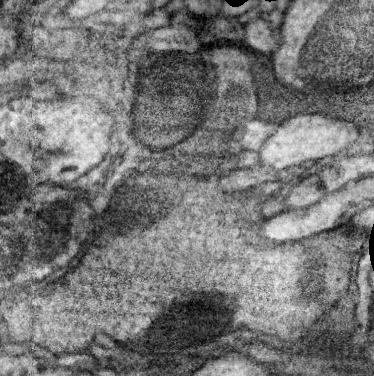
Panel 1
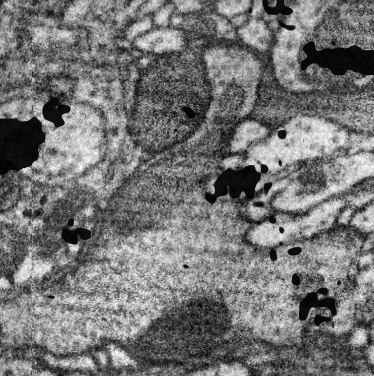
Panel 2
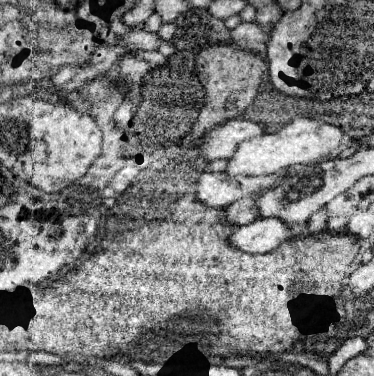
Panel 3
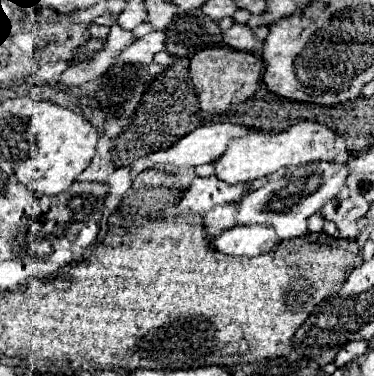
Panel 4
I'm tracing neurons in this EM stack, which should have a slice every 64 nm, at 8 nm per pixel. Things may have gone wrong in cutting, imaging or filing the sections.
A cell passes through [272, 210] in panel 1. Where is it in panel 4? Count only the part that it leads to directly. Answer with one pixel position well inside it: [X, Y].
[215, 222]

